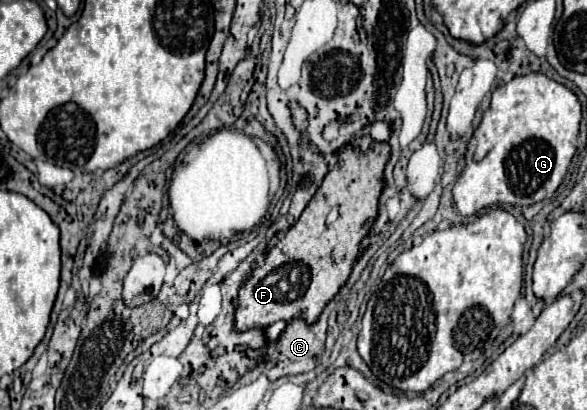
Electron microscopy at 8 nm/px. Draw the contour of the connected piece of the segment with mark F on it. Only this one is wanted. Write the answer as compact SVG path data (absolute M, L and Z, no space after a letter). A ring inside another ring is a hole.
M361 136L349 146L349 152L339 154L337 166L327 172L299 220L267 252L263 264L251 270L239 288L239 304L235 308L235 328L239 332L251 328L265 330L277 320L289 322L301 318L307 324L319 320L327 302L347 282L353 262L359 256L359 242L369 234L377 218L389 152L387 142L373 142L371 136ZM335 206L339 208L339 218L331 226L325 226L325 218Z

